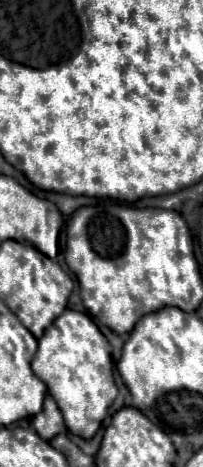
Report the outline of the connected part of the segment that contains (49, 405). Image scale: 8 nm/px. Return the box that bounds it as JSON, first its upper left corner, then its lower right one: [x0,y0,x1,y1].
[34,396,66,440]

